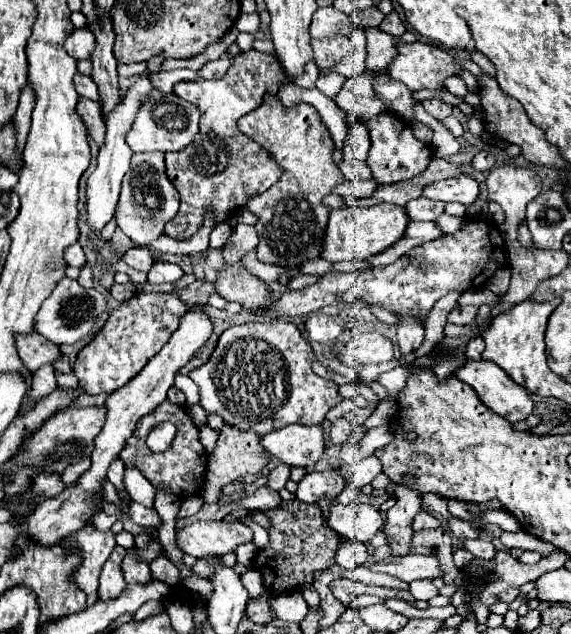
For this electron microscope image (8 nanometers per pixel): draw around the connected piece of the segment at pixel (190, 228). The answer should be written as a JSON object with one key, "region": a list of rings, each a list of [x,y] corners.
{"region":[[[248,50],[238,54],[228,72],[218,80],[178,82],[174,86],[174,94],[198,106],[200,132],[186,150],[164,154],[166,176],[174,182],[174,188],[180,194],[180,210],[166,224],[168,236],[188,240],[200,230],[206,210],[212,210],[214,222],[220,224],[230,214],[244,208],[252,196],[266,192],[280,180],[282,168],[276,164],[272,154],[268,154],[260,144],[254,144],[248,136],[240,134],[236,122],[258,108],[264,94],[276,94],[282,82],[286,82],[286,72],[282,72],[282,64],[276,54]]]}

